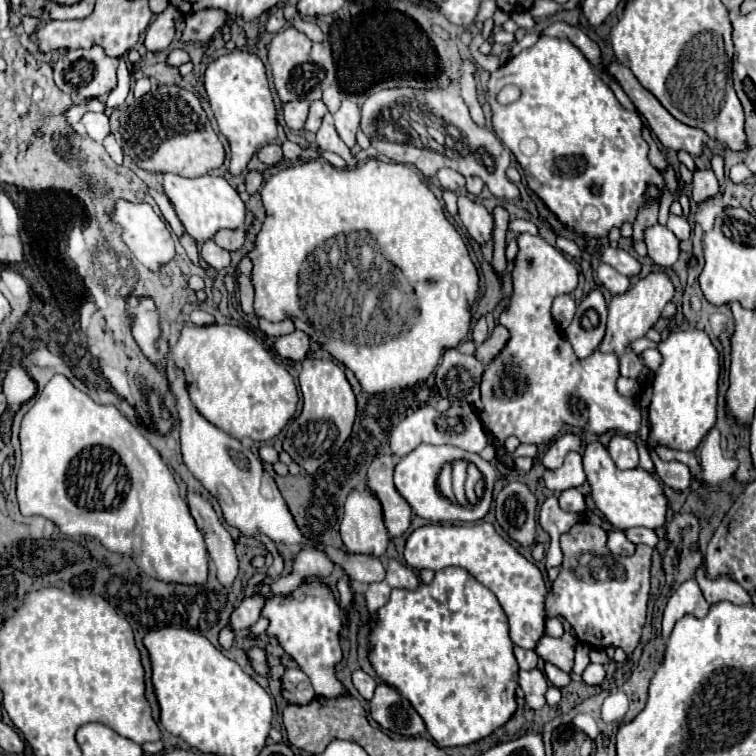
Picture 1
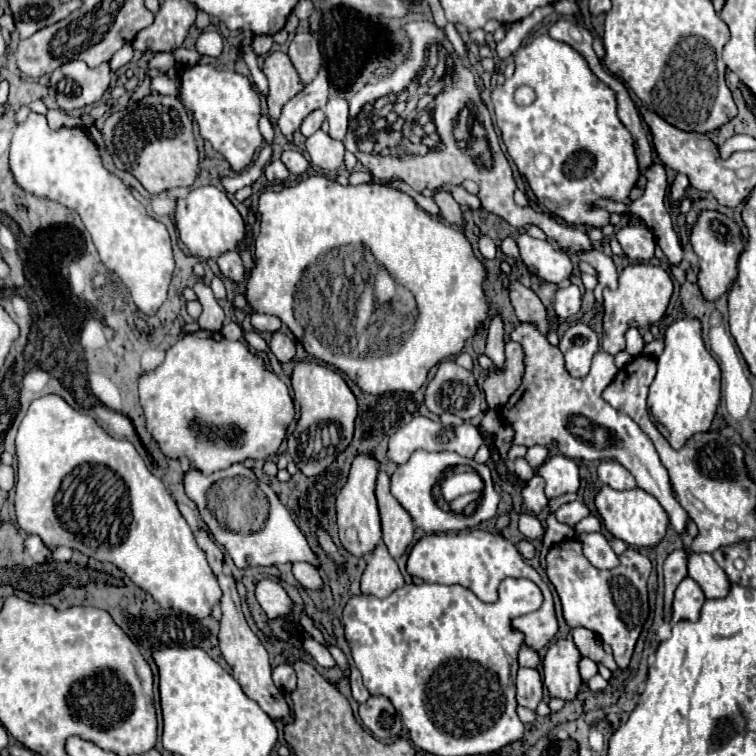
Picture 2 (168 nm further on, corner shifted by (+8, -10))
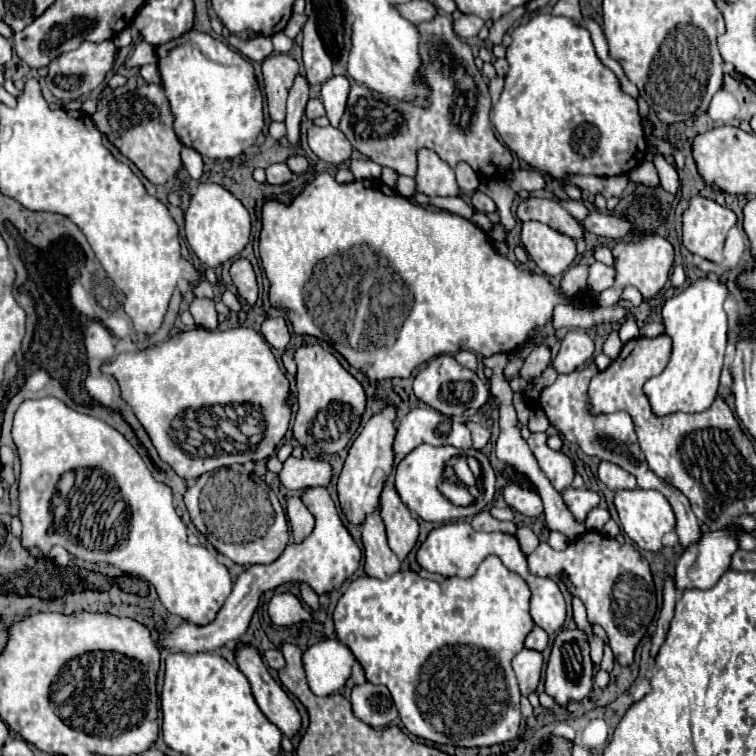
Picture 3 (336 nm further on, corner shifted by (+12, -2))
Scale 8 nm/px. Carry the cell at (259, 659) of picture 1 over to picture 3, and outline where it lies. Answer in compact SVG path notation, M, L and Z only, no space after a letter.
M244 646L236 654L236 662L250 680L252 694L264 716L276 724L284 736L292 738L300 730L302 718L282 686L270 676L260 652L254 646Z

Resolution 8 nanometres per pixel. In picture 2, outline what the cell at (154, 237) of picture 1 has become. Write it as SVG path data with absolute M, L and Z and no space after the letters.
M32 112L28 120L20 122L14 130L10 170L26 192L58 200L76 210L92 234L104 266L122 278L134 304L144 314L154 314L158 310L166 300L170 276L174 272L168 230L162 222L146 214L144 206L116 174L102 166L98 148L84 128L62 128L54 132L50 130L46 116Z

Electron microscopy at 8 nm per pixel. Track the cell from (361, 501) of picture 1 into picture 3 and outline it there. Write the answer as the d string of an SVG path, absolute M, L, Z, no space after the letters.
M384 406L382 412L378 412L366 422L366 426L356 436L356 440L348 450L344 468L338 478L338 498L346 518L352 524L362 524L364 516L368 516L368 512L374 512L378 506L384 482L388 480L394 468L394 448L392 448L394 438L396 438L396 408Z

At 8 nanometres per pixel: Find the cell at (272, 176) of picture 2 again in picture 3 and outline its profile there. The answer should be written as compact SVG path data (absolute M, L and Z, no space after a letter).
M272 164L266 168L266 176L268 176L268 184L270 186L280 186L292 180L292 172L286 164Z

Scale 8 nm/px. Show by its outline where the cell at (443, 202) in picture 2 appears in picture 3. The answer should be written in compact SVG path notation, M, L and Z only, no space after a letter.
M428 148L418 150L418 170L414 182L416 182L416 192L422 192L430 198L458 196L454 170L434 150Z

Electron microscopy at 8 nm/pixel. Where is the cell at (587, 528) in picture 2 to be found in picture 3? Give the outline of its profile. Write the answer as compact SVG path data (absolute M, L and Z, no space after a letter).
M594 508L590 514L588 514L588 520L586 520L586 530L602 530L602 526L610 520L610 512L606 508Z

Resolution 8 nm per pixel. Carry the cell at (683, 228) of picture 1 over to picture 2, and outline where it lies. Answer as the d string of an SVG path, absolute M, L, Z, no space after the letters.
M654 164L648 170L648 184L644 194L634 200L630 206L624 204L612 204L608 200L598 200L598 204L602 208L608 208L612 212L632 212L636 216L640 216L646 226L652 230L656 244L664 250L664 254L668 256L668 260L672 264L678 264L682 260L682 248L678 242L678 236L674 232L674 224L670 220L668 208L666 208L666 190L668 190L668 180L666 180L666 172L662 164Z

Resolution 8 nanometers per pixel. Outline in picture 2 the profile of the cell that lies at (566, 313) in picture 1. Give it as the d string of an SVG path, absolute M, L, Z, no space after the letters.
M570 284L568 288L562 288L556 292L556 298L554 298L554 310L556 310L556 316L566 320L570 316L574 316L578 310L580 310L580 302L582 302L582 292L578 286Z

